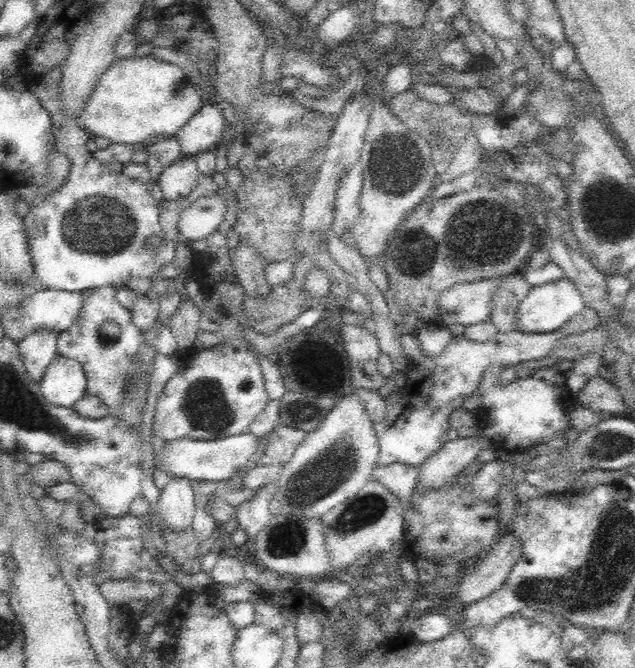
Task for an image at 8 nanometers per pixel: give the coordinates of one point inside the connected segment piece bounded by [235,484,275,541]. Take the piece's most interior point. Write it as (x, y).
(253, 516)

